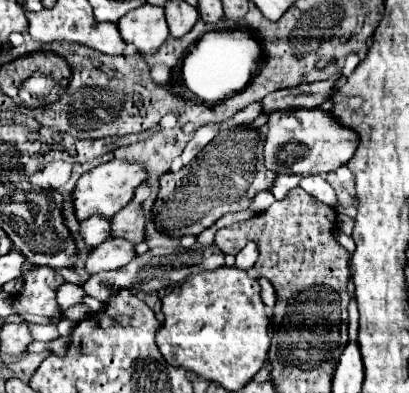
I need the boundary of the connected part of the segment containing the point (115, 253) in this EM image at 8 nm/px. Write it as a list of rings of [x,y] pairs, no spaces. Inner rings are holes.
[[[108,238],[98,248],[94,248],[84,264],[88,274],[96,274],[102,270],[116,270],[126,266],[134,258],[134,244],[122,238]]]

